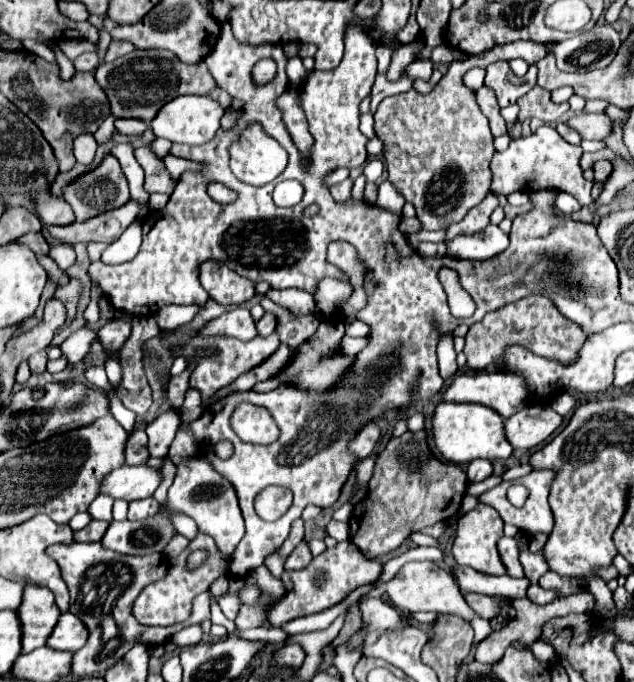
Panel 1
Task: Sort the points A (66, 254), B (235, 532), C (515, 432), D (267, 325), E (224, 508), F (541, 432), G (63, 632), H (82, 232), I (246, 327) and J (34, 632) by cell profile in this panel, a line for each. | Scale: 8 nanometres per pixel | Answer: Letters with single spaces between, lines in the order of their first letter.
A
B E
C F
D
G
H
I
J

